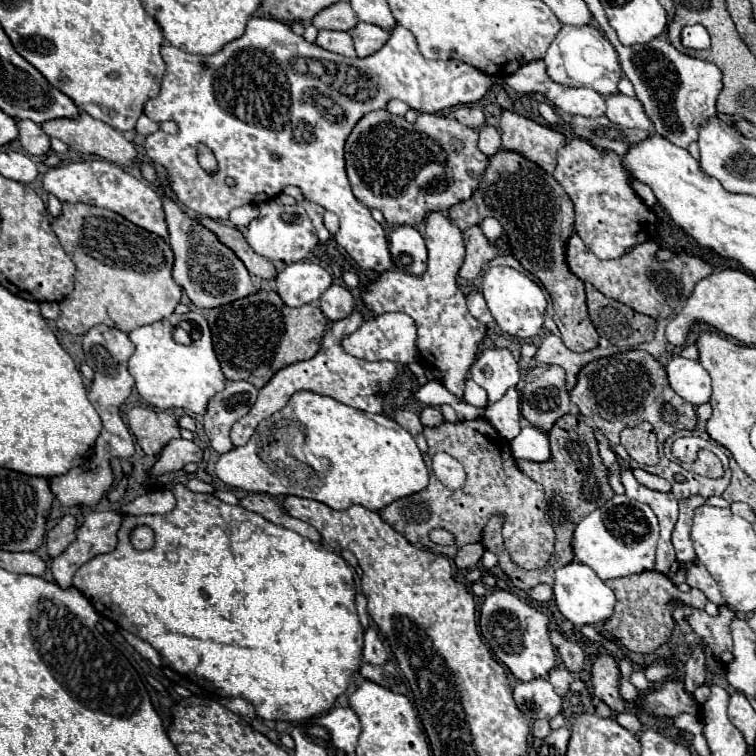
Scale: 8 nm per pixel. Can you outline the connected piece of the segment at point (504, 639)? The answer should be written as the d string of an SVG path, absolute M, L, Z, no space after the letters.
M495 589L491 595L487 595L481 607L479 627L493 653L511 669L511 673L519 681L545 677L555 667L555 649L549 639L551 633L549 617L531 607L529 603L521 601L517 595L503 589Z

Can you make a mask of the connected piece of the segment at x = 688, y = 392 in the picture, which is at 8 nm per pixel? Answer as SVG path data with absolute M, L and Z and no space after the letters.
M675 355L667 365L667 375L673 391L691 405L703 405L711 399L711 379L699 361L689 361Z

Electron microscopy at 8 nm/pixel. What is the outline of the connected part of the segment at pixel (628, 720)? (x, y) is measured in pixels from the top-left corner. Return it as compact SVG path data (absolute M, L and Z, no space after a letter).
M617 713L617 715L615 715L615 721L617 721L621 727L629 729L631 733L641 731L641 721L639 721L637 715L631 715L631 713Z

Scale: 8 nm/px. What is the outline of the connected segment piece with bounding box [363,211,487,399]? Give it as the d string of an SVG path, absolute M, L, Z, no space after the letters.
M431 211L425 219L423 237L429 249L427 273L423 273L423 277L415 277L397 271L385 271L375 283L363 289L363 301L375 315L401 311L413 317L419 335L419 361L423 365L437 367L443 373L443 385L453 395L463 399L467 371L475 361L477 347L487 333L487 327L469 315L465 297L457 287L457 273L465 255L461 229L445 213Z

